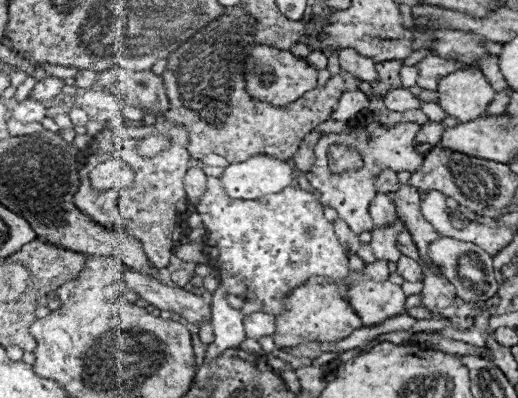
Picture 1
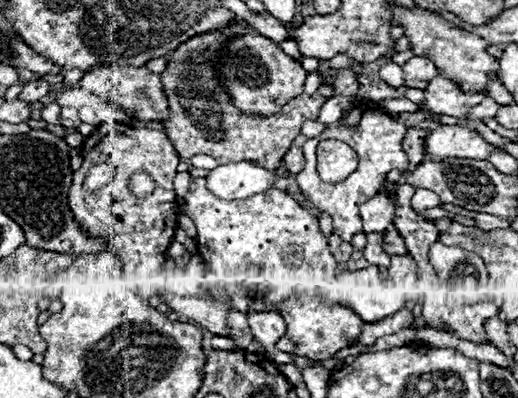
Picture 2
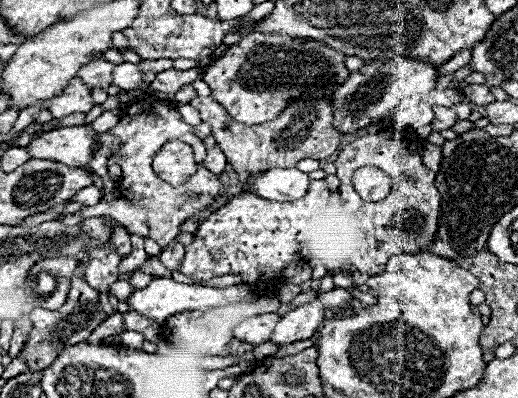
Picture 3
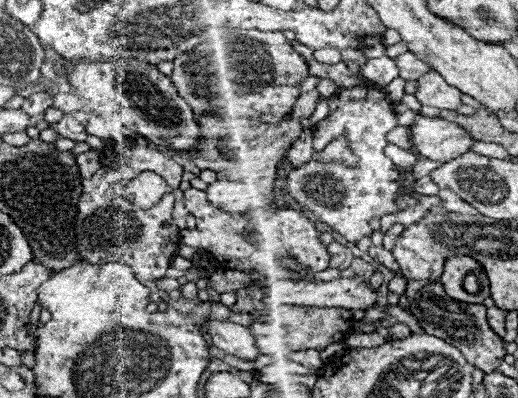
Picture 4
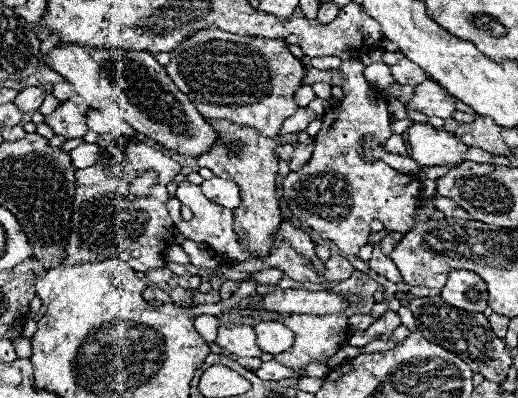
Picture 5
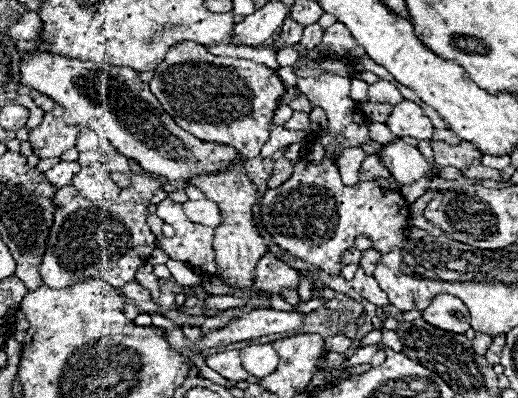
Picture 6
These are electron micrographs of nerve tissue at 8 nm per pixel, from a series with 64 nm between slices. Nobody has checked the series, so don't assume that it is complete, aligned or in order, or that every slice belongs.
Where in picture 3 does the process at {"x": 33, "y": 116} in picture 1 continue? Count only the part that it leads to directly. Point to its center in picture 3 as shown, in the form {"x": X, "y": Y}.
{"x": 506, "y": 113}

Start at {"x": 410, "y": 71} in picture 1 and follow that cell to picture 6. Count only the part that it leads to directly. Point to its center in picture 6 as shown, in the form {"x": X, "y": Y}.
{"x": 359, "y": 89}

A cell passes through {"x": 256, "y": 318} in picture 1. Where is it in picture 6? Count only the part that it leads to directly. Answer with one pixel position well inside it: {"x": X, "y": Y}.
{"x": 260, "y": 360}

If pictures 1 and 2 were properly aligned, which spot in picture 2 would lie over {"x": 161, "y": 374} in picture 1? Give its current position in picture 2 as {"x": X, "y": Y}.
{"x": 169, "y": 374}

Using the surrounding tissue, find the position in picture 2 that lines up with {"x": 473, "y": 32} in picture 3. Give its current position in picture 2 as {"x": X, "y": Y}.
{"x": 36, "y": 32}

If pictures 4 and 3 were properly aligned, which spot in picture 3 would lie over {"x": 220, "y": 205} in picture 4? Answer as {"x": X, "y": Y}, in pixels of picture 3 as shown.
{"x": 299, "y": 198}

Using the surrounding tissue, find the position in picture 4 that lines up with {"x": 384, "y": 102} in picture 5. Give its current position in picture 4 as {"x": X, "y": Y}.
{"x": 382, "y": 95}

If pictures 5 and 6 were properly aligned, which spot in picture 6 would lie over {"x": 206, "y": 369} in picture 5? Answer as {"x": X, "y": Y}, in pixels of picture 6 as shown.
{"x": 188, "y": 387}

